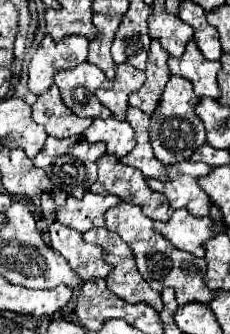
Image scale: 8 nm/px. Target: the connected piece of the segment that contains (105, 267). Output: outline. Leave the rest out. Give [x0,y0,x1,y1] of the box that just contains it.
[40,193,110,281]

